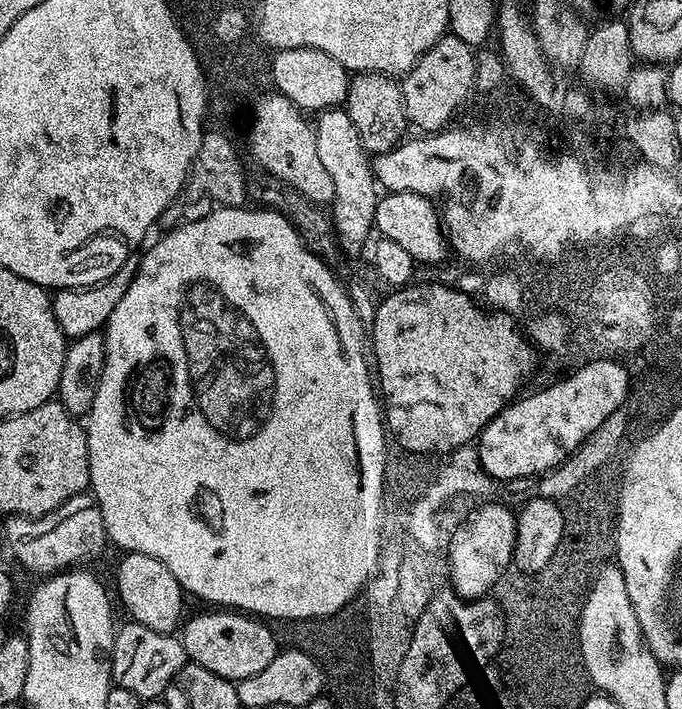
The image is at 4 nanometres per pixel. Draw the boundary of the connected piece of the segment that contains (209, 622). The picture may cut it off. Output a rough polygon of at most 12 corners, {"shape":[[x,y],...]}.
{"shape":[[236,610],[182,628],[189,661],[239,682],[266,670],[272,630]]}

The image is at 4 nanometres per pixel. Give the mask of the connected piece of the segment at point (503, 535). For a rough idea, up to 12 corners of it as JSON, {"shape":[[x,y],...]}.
{"shape":[[473,507],[446,569],[461,593],[487,593],[512,563],[517,513]]}

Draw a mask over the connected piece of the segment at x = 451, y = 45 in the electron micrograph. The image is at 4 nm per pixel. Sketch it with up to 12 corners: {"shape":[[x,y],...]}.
{"shape":[[441,36],[399,81],[404,116],[439,133],[461,111],[472,59]]}

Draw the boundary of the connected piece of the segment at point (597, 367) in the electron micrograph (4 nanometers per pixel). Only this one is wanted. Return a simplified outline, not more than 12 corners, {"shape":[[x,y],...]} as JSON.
{"shape":[[616,358],[484,424],[496,482],[563,464],[628,400]]}

